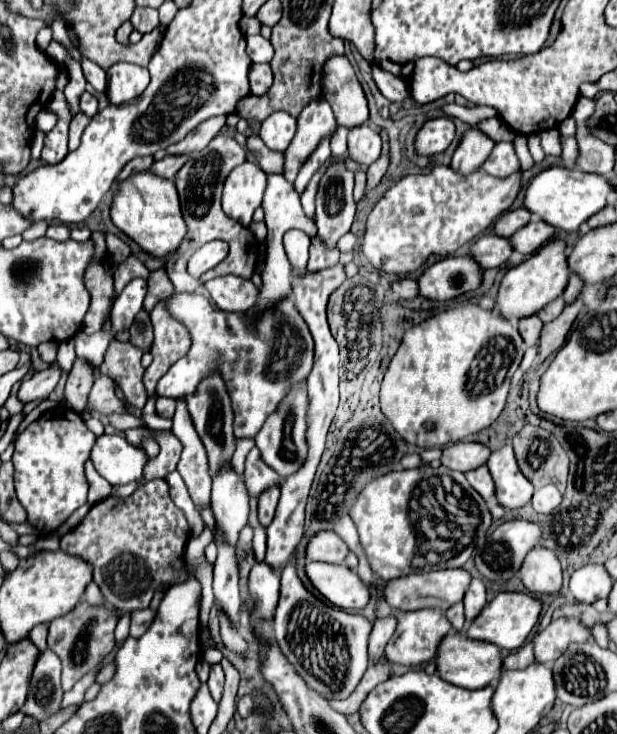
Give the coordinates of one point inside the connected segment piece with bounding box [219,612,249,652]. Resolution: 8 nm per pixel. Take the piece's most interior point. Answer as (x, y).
(232, 638)

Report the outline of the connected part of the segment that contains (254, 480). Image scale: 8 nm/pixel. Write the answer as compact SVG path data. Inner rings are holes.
M251 448L251 452L247 454L245 478L247 478L247 490L251 496L259 496L263 490L279 482L279 474L273 468L265 466L257 448Z

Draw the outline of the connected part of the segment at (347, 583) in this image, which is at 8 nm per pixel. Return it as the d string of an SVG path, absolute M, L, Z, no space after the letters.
M307 562L305 574L313 588L337 608L361 610L369 602L369 588L345 564Z

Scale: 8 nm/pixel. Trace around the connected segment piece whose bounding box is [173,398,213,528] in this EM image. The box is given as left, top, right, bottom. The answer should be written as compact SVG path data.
M177 400L177 410L173 416L173 434L183 442L183 454L177 464L177 470L181 478L185 480L185 486L189 490L189 496L195 504L205 506L201 512L203 522L213 528L213 514L209 508L211 498L211 474L207 466L207 454L201 446L201 440L197 432L193 430L193 422L189 420L189 412L185 406L185 400Z

